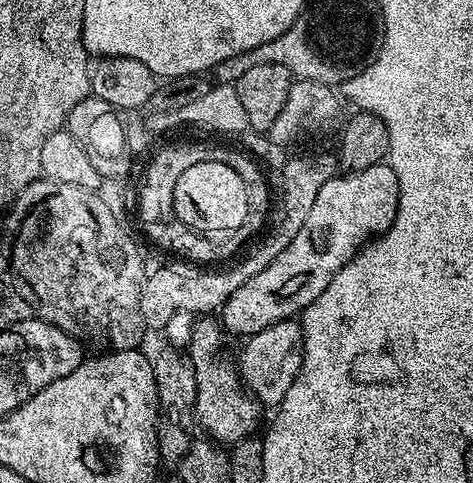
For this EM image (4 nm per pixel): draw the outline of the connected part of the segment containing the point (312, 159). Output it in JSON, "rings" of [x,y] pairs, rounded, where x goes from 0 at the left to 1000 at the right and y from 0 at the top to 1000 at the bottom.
{"rings":[[[628,323],[603,340],[603,358],[594,364],[594,389],[603,395],[603,458],[562,493],[554,505],[543,505],[526,522],[526,532],[512,547],[484,555],[478,563],[457,563],[457,553],[427,551],[423,545],[381,542],[383,547],[349,547],[332,565],[317,569],[307,582],[307,605],[298,613],[298,642],[307,648],[307,663],[317,681],[347,681],[347,675],[364,654],[381,646],[406,646],[410,650],[450,650],[467,642],[484,627],[488,609],[514,592],[548,559],[573,551],[590,526],[641,476],[641,460],[649,460],[649,443],[658,443],[658,427],[666,427],[666,408],[674,393],[700,366],[708,362],[708,340],[696,323]]]}

